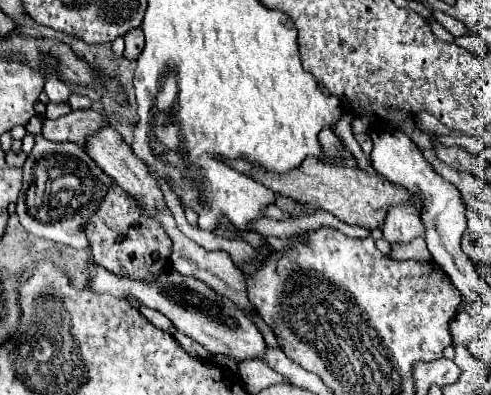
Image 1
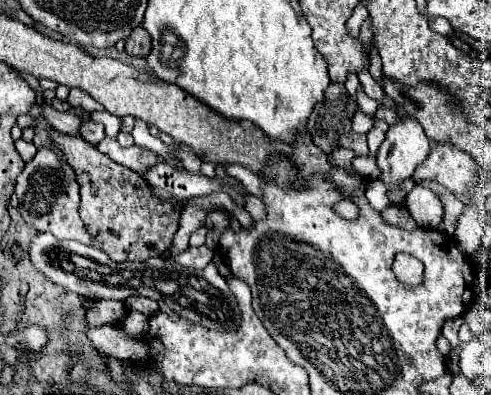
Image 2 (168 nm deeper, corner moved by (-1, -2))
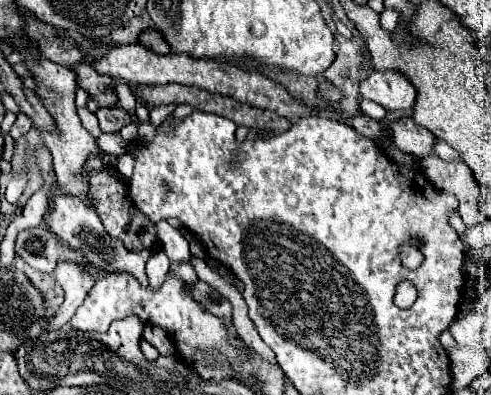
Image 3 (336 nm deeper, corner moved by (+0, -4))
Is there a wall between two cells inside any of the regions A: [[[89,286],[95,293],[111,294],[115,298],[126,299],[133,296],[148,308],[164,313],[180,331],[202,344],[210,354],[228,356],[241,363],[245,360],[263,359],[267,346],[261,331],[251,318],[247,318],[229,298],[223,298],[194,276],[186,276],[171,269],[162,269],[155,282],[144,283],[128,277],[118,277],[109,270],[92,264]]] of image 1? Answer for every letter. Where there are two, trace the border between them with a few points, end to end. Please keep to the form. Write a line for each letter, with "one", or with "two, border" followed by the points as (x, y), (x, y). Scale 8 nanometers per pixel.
A: one

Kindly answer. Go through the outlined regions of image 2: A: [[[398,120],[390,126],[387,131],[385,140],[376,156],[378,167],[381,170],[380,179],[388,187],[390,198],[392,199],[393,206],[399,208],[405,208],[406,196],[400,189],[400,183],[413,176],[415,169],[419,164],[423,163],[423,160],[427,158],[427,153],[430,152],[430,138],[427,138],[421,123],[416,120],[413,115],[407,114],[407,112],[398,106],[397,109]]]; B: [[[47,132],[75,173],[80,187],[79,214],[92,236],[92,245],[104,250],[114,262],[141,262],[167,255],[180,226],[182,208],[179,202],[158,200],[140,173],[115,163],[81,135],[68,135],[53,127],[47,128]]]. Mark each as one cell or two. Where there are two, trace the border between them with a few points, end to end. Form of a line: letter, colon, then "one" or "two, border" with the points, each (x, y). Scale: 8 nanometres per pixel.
A: one
B: one

